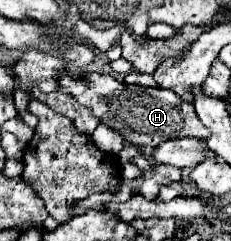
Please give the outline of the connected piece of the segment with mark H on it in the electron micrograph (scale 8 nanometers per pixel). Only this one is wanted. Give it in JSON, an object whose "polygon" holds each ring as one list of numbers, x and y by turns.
{"polygon":[[60,71,56,75,56,81,62,93,72,95,80,105,88,107,92,115,100,119,100,123,112,127,122,135,126,143,136,145,140,149,156,149,162,141,176,137,198,137,198,139,210,137,210,129,204,127,202,121,198,119,194,105,184,101,180,95,176,95,170,89,128,85,128,83,120,83,112,75,104,75,96,71,84,77,74,77,68,71]]}

